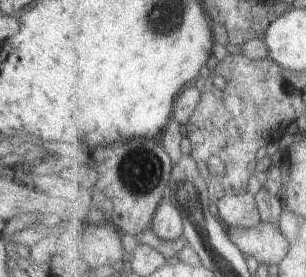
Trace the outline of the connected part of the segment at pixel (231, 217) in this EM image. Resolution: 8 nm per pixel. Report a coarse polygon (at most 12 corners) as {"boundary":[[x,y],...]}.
{"boundary":[[255,194],[228,195],[218,207],[229,226],[262,222]]}

